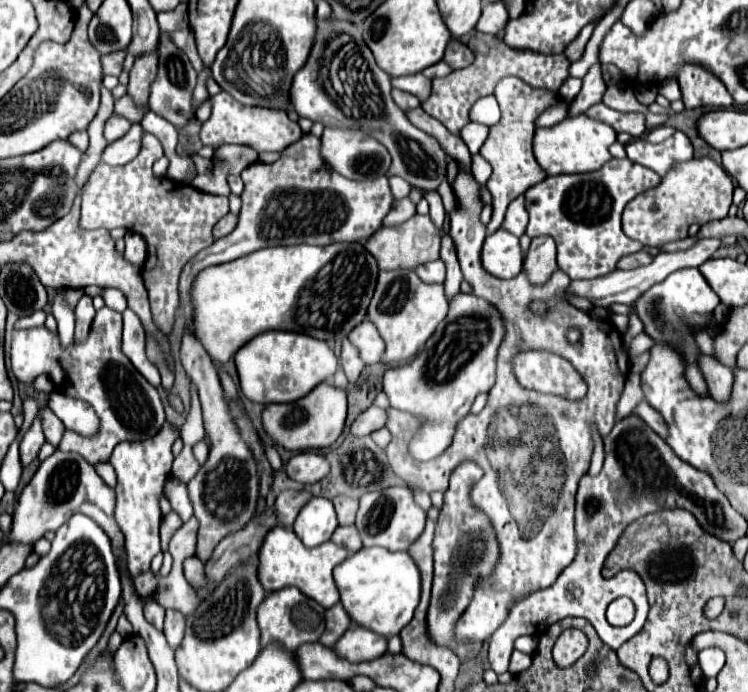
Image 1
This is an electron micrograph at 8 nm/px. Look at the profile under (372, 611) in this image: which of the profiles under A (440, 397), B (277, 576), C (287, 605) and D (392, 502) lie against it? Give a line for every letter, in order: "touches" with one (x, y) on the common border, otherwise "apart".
A: apart
B: touches (334, 580)
C: apart
D: touches (385, 548)

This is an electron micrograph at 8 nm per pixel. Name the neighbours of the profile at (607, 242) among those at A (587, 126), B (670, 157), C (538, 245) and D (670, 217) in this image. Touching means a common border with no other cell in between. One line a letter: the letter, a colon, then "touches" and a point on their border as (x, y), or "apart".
A: touches (579, 173)
B: touches (644, 166)
C: touches (555, 246)
D: touches (623, 211)

